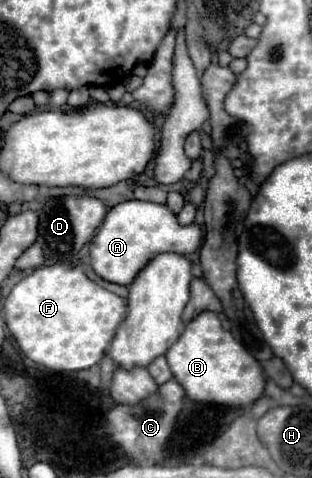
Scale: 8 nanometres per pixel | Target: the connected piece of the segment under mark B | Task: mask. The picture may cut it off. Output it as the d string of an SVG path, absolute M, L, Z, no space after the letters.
M203 311L195 315L181 337L167 349L165 359L173 373L173 379L185 389L187 397L199 403L217 403L229 407L249 407L261 395L265 377L255 357L223 329L217 313Z

